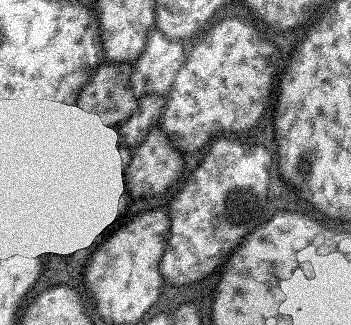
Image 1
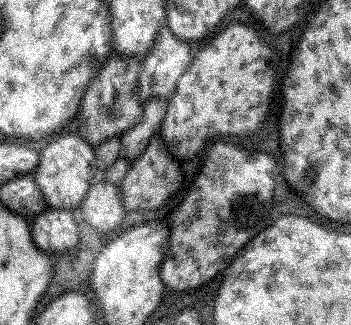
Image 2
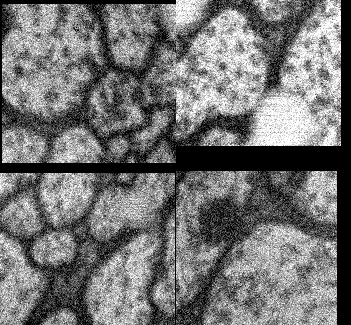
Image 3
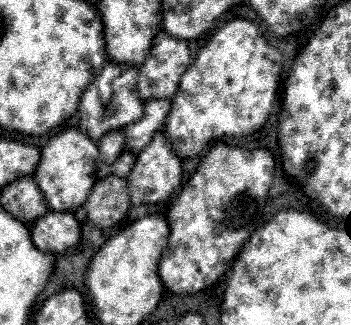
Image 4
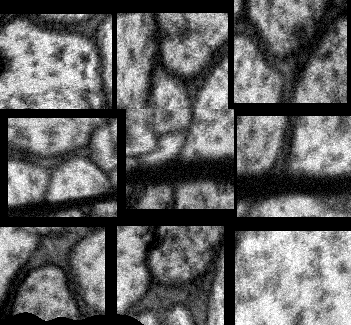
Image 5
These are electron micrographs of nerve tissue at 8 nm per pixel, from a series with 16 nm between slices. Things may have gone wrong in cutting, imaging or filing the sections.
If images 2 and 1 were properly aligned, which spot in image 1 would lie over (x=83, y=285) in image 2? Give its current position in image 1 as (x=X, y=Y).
(x=75, y=280)

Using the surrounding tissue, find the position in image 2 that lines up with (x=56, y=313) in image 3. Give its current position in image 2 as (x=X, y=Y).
(x=63, y=300)

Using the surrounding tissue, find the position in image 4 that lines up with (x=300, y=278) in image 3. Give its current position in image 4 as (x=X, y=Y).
(x=314, y=274)

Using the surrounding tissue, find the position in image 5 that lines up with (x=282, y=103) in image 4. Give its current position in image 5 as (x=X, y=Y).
(x=290, y=145)

